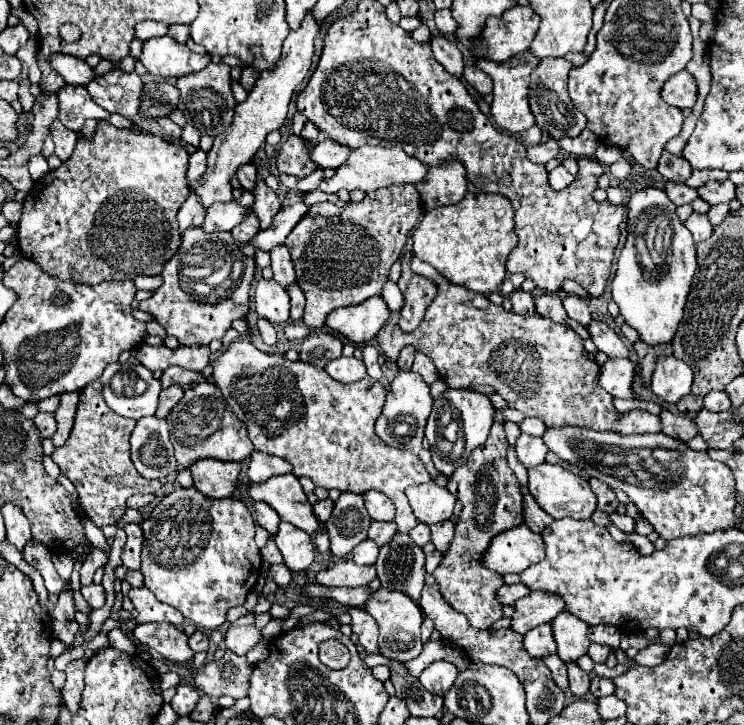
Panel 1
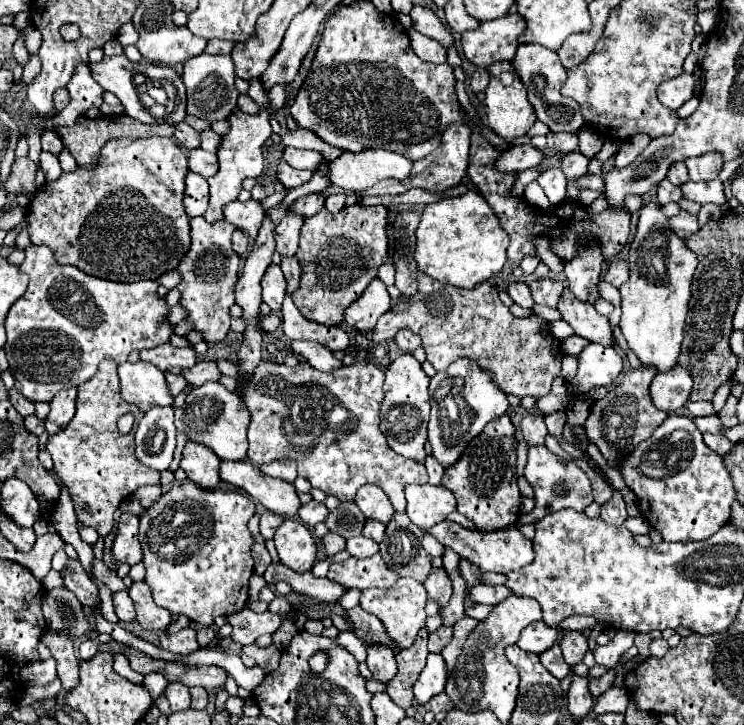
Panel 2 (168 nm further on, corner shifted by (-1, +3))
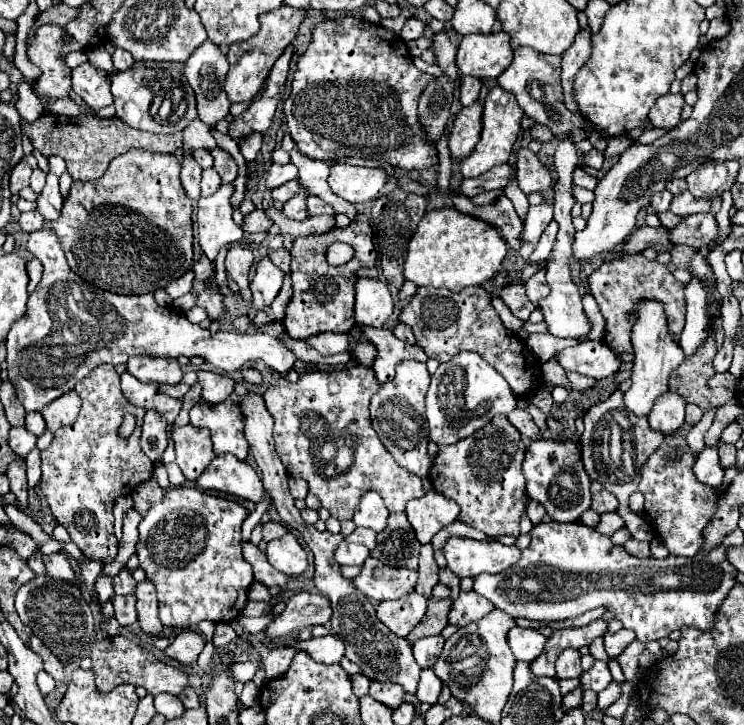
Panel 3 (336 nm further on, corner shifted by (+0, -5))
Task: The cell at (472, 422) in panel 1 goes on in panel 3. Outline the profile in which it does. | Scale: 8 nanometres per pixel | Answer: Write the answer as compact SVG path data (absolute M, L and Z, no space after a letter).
M462 351L448 363L442 363L432 375L432 385L426 395L426 417L430 423L430 441L436 445L450 445L476 429L484 427L496 415L508 415L516 407L518 399L508 387L506 379L488 365L480 355Z

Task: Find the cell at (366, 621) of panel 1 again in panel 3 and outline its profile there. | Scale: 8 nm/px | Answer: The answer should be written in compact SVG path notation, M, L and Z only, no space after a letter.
M372 681L370 695L390 709L398 709L404 703L404 689L400 689L400 685L392 685L390 681L386 683Z

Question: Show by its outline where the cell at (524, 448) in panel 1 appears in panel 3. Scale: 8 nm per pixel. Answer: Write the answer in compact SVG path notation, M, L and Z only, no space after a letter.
M514 409L512 413L508 413L508 421L526 437L536 439L540 435L540 429L536 427L536 423L532 421L532 415L526 409Z

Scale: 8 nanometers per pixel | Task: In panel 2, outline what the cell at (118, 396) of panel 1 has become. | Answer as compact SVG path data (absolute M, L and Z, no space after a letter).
M145 361L121 363L119 379L121 379L121 399L139 407L143 413L153 405L163 407L173 403L173 397L165 383L165 375L153 363Z

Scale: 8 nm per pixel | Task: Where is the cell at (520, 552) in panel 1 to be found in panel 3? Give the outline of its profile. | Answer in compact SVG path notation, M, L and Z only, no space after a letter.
M452 537L444 545L448 569L456 577L476 577L480 573L502 573L520 559L518 547L508 547L498 541L474 541Z

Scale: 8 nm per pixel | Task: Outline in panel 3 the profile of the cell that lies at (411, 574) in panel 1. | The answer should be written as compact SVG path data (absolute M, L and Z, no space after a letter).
M390 513L388 525L378 533L376 541L376 547L370 551L372 557L380 559L384 565L418 569L420 543L412 533L406 513Z

